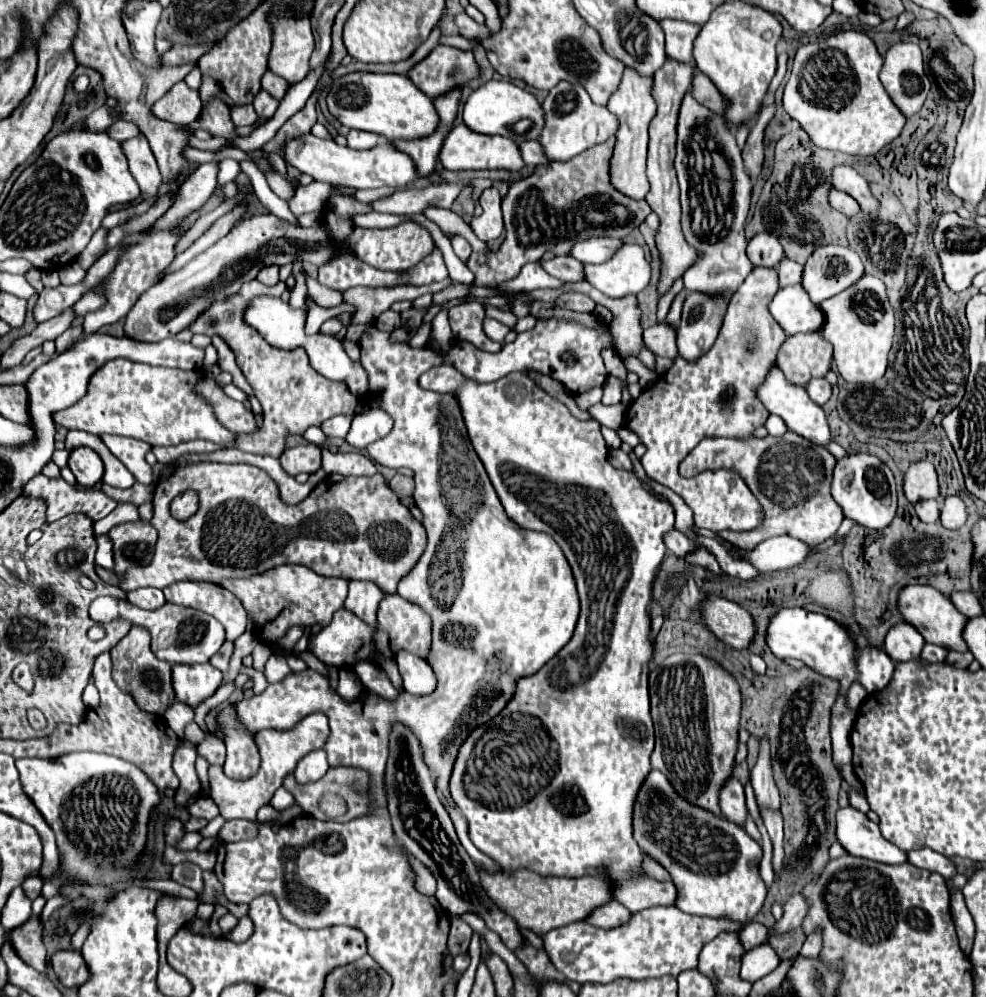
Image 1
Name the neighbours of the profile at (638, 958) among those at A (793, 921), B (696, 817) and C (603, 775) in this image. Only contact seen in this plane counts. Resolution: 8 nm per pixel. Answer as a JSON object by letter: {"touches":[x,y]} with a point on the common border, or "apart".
{"A":"apart","B":{"touches":[707,916]},"C":{"touches":[652,906]}}

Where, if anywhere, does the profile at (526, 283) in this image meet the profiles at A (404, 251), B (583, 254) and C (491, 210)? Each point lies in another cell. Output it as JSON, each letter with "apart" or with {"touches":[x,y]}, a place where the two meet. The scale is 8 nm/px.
{"A":"apart","B":"apart","C":"apart"}

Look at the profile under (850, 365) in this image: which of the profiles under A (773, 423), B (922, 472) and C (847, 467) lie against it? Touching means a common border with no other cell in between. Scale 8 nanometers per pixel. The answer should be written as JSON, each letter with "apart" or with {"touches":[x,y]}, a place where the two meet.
{"A":"apart","B":"apart","C":"apart"}

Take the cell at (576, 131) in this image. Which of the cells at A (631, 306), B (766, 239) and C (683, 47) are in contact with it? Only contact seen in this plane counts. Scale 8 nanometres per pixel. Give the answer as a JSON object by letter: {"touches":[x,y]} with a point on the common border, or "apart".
{"A":"apart","B":"apart","C":"apart"}

